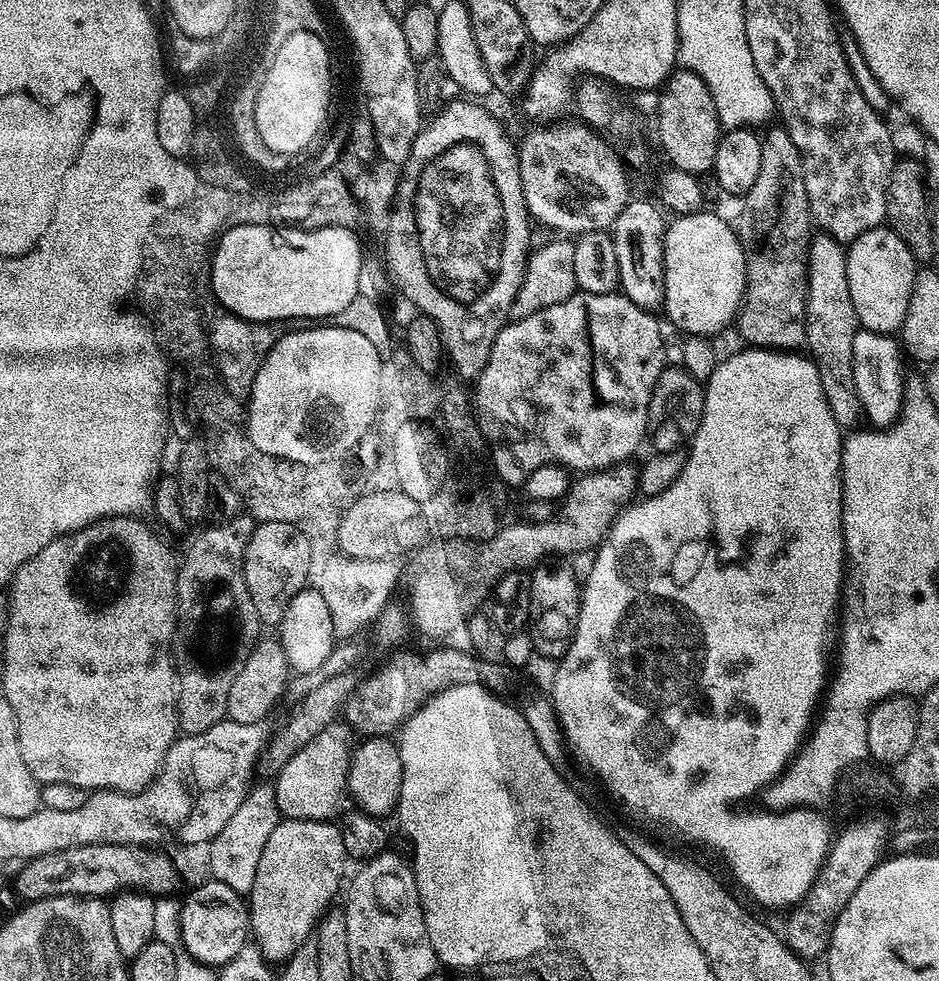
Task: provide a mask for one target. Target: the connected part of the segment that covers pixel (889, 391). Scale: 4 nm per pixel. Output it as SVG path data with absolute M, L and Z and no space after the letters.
M860 329L853 339L853 365L855 389L858 390L859 400L862 402L865 419L873 423L876 428L885 428L893 424L902 408L903 394L905 390L904 377L900 368L900 356L902 357L899 343L885 333L866 331Z

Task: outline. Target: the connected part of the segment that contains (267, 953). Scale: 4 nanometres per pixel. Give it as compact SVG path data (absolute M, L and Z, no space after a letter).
M284 818L274 827L262 849L250 893L250 936L265 961L287 961L315 933L340 883L341 888L345 883L344 864L342 834L335 823Z

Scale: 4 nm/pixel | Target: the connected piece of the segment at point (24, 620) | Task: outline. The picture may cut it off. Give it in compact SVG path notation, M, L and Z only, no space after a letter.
M107 516L105 520L96 520L90 526L86 526L77 532L71 532L65 536L59 536L46 550L38 550L30 562L26 562L18 570L16 577L12 579L10 585L10 595L8 605L10 606L10 622L7 630L2 633L2 643L6 646L6 678L2 682L2 694L10 702L14 710L16 719L16 729L18 730L18 746L22 750L22 762L30 770L30 774L41 785L50 782L70 782L70 786L87 788L89 790L108 789L110 791L136 793L144 790L150 785L160 772L166 758L167 751L178 736L178 721L176 719L176 698L178 695L178 681L176 678L176 666L172 655L172 642L176 634L176 570L178 567L177 557L172 557L172 552L144 525L143 519L134 516Z

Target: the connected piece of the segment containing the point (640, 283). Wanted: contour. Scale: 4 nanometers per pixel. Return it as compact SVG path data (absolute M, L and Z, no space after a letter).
M632 198L618 214L610 235L618 250L620 288L639 308L656 310L664 303L664 230L665 213L648 200Z

